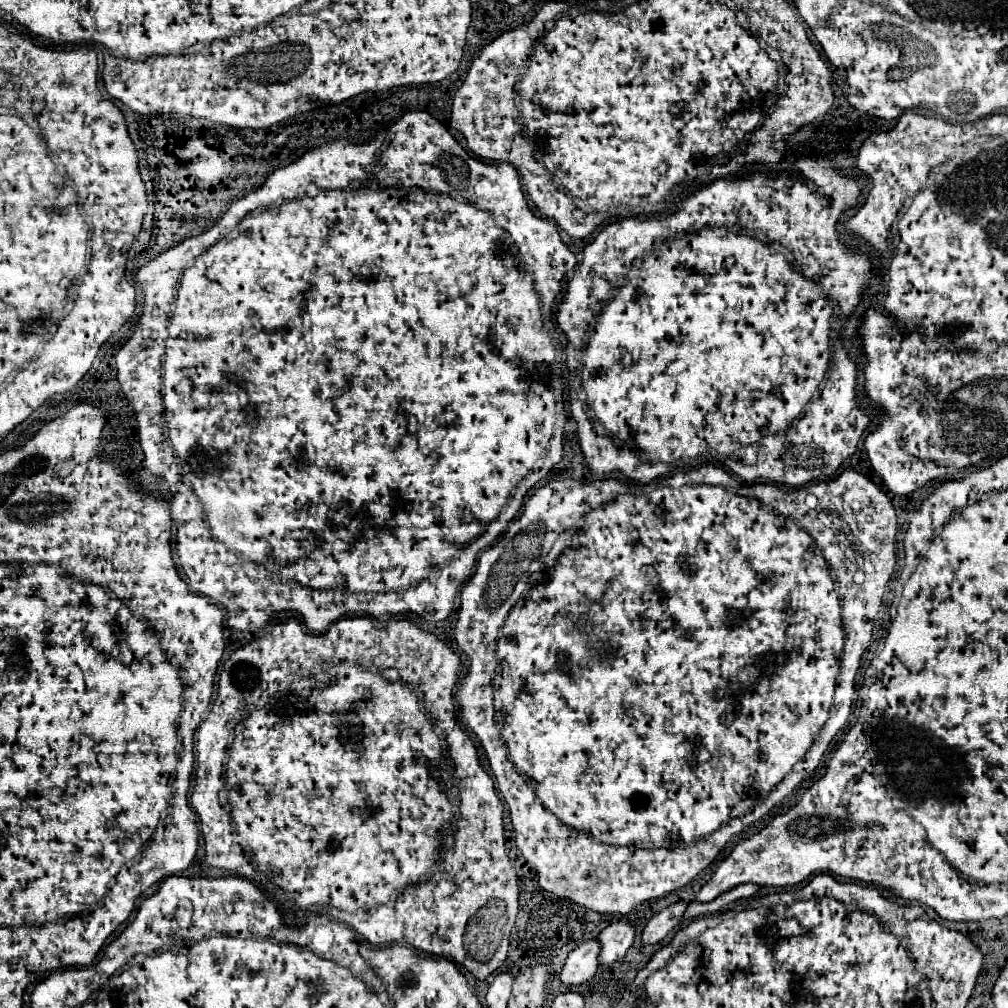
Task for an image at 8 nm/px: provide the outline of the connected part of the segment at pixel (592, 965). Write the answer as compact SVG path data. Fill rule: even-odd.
M596 938L574 948L566 958L562 972L558 974L560 984L564 988L586 984L598 970L598 966L596 966L596 954L598 952L600 952L600 948L598 948Z

